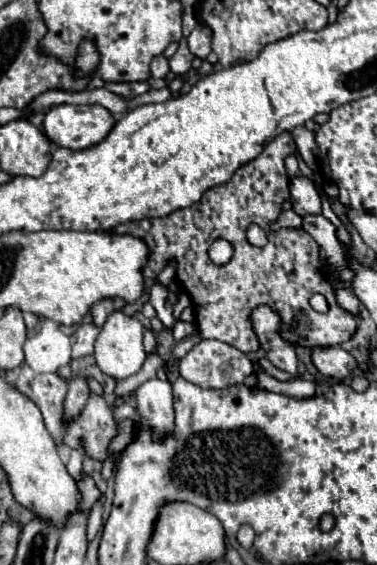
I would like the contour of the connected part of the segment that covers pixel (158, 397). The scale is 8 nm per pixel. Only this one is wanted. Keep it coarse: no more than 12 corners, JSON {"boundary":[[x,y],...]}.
{"boundary":[[146,380],[134,392],[138,414],[160,438],[174,428],[172,386]]}

